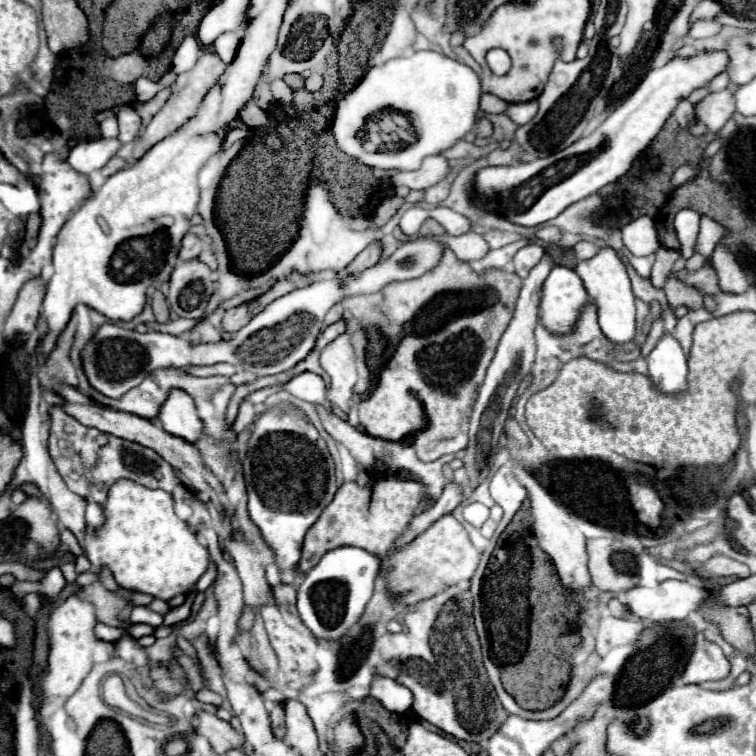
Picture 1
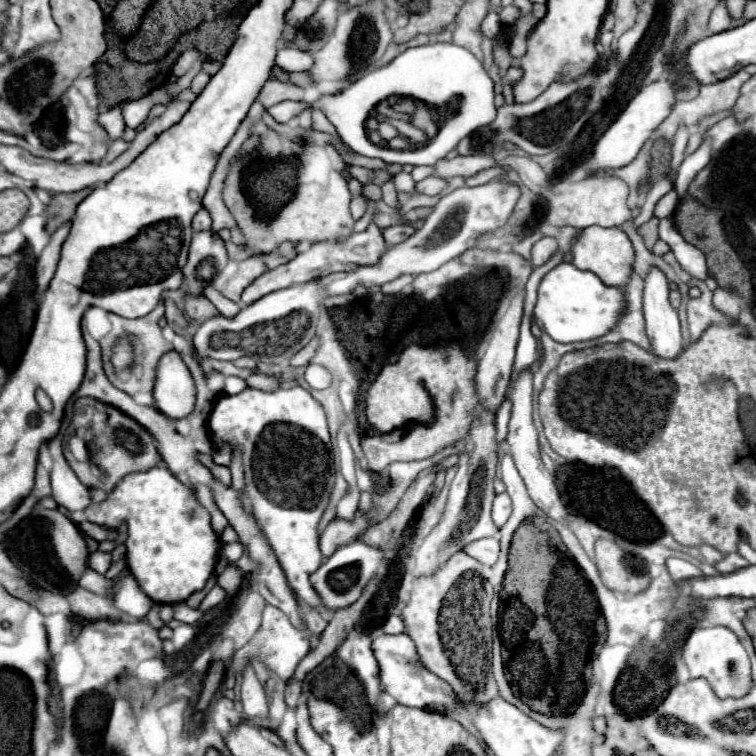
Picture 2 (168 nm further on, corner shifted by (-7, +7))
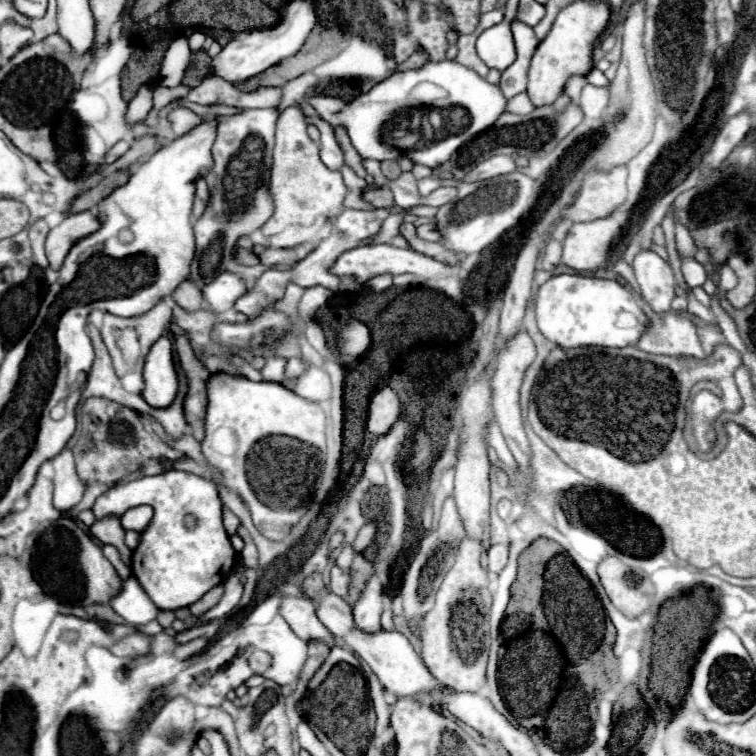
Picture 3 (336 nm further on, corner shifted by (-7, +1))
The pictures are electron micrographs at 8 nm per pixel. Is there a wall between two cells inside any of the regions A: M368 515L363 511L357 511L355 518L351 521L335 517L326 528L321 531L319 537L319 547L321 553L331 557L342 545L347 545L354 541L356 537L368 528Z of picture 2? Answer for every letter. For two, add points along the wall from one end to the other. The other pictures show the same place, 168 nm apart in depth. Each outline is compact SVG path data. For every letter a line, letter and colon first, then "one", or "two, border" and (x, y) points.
A: one

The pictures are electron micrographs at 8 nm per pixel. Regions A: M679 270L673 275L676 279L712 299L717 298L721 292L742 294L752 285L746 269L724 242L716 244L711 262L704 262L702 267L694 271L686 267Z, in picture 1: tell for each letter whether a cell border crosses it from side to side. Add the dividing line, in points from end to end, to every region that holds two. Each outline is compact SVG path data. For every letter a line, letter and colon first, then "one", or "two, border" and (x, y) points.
A: two, border (711, 262), (717, 274), (718, 287), (721, 291)

